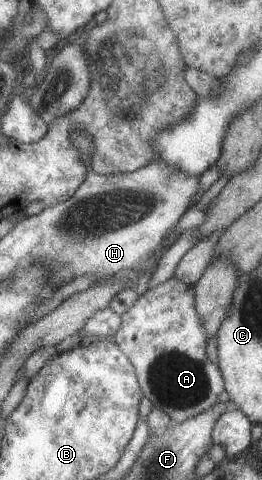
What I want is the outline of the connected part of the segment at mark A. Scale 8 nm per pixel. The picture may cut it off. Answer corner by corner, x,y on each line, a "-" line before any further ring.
175,276
165,284
148,289
135,306
122,315
123,326
112,340
132,360
144,394
156,409
166,412
173,422
198,417
222,400
227,391
222,370
206,354
209,337
195,306
195,288

